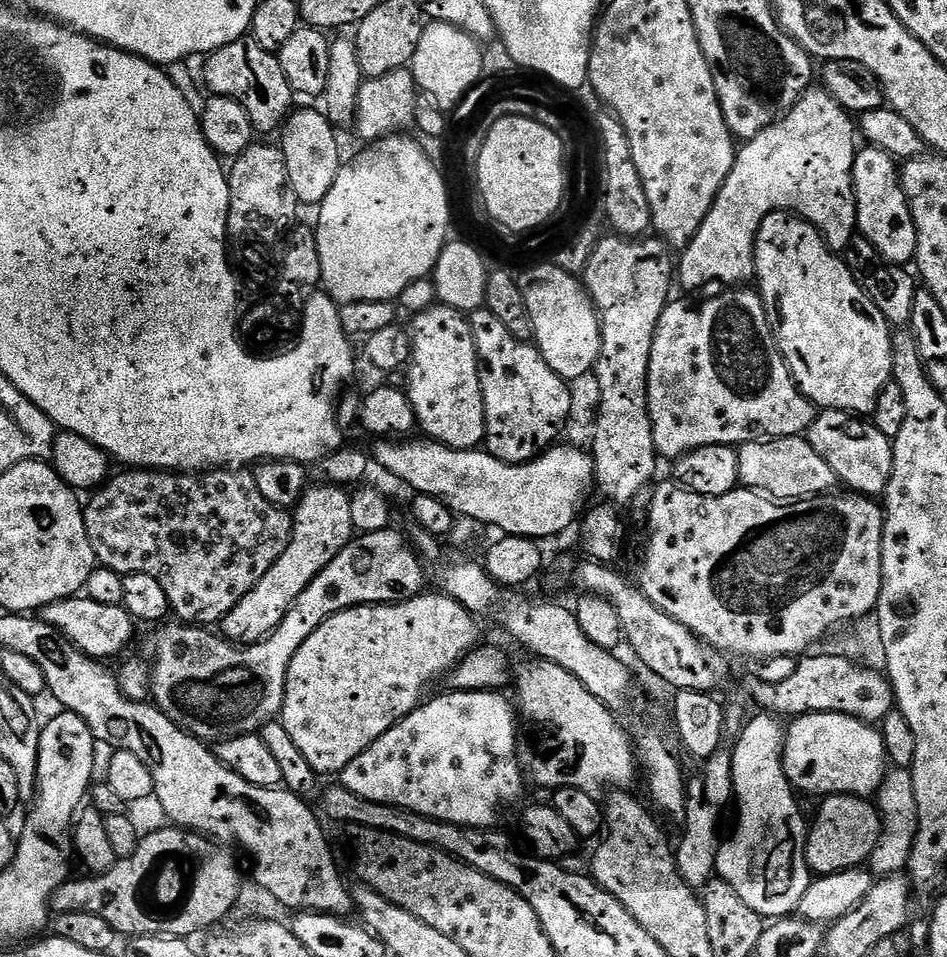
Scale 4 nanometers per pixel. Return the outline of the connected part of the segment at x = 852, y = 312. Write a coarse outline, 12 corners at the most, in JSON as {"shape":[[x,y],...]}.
{"shape":[[771,212],[755,283],[820,410],[871,417],[888,320],[810,221]]}

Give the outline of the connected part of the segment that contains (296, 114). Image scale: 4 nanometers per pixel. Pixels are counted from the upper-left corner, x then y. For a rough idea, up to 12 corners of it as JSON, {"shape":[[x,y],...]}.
{"shape":[[323,111],[282,125],[297,201],[318,206],[340,173],[337,129]]}

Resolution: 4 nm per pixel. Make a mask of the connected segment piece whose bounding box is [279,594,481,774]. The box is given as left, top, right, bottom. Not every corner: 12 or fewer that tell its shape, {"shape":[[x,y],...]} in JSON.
{"shape":[[448,595],[363,604],[294,654],[279,719],[343,772],[481,643]]}

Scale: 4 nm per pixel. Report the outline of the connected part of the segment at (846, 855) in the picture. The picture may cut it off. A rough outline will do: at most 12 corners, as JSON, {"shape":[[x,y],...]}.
{"shape":[[871,799],[819,801],[804,857],[820,876],[859,868],[880,837]]}

